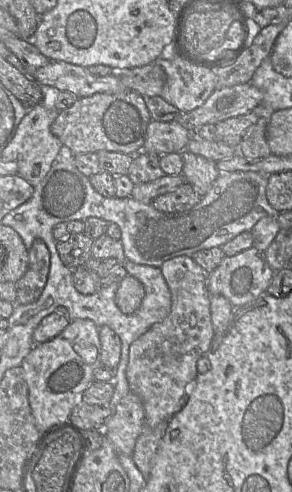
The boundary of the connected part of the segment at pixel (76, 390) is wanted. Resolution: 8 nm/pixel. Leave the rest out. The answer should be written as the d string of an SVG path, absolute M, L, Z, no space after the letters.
M89 319L71 320L69 325L55 338L36 344L21 363L23 377L28 386L28 400L35 424L42 433L46 428L53 427L69 420L70 414L82 393L94 381L93 373L103 365L100 358L101 343L98 326Z

